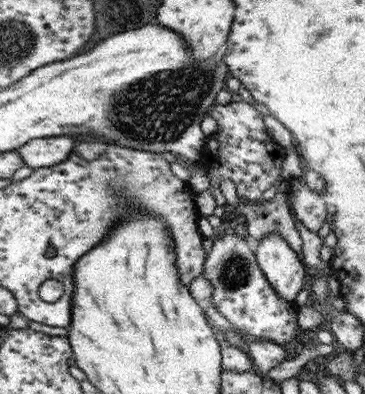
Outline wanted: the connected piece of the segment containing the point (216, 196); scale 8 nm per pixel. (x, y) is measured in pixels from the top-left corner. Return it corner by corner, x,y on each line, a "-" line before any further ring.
241,101
228,105
216,104
210,116
218,123
218,130
208,136
201,149
200,161
208,170
210,186
195,195
195,203
200,217
213,214
215,207
224,206
226,200
221,192
221,181
231,179
235,183
239,198
246,203
260,203
263,193
281,177
281,167
285,157
285,145
278,144
268,133
267,120
257,107

